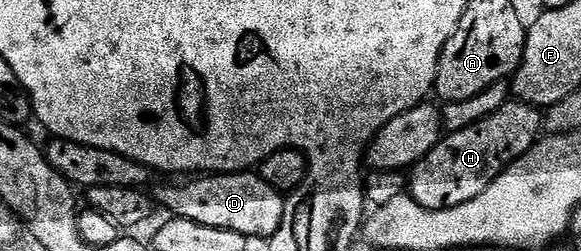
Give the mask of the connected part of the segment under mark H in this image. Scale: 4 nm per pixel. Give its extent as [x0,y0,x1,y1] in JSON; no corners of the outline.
[407,99,543,209]

